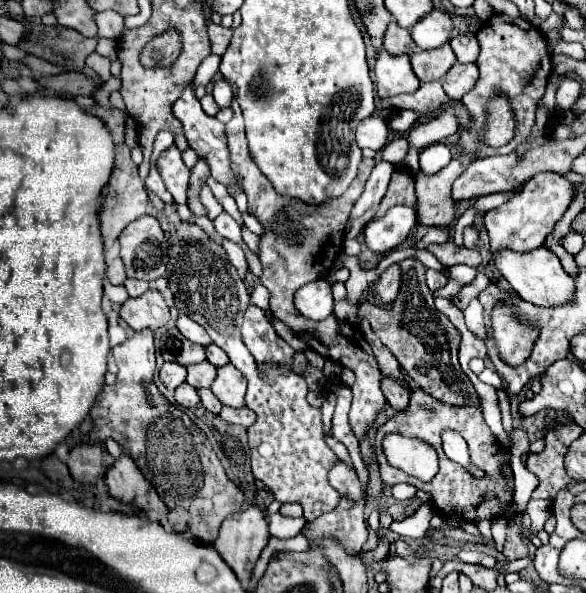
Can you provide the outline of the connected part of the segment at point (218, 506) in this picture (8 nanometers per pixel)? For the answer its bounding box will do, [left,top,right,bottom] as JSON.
[89,330,245,544]

